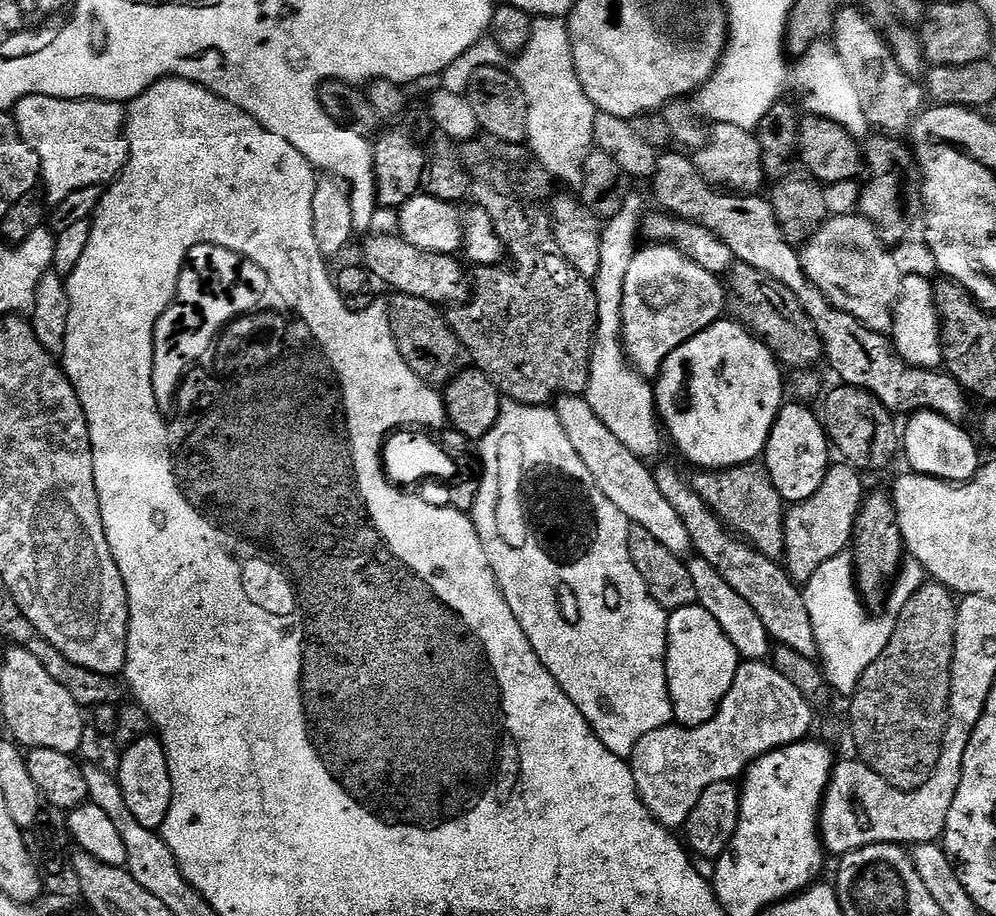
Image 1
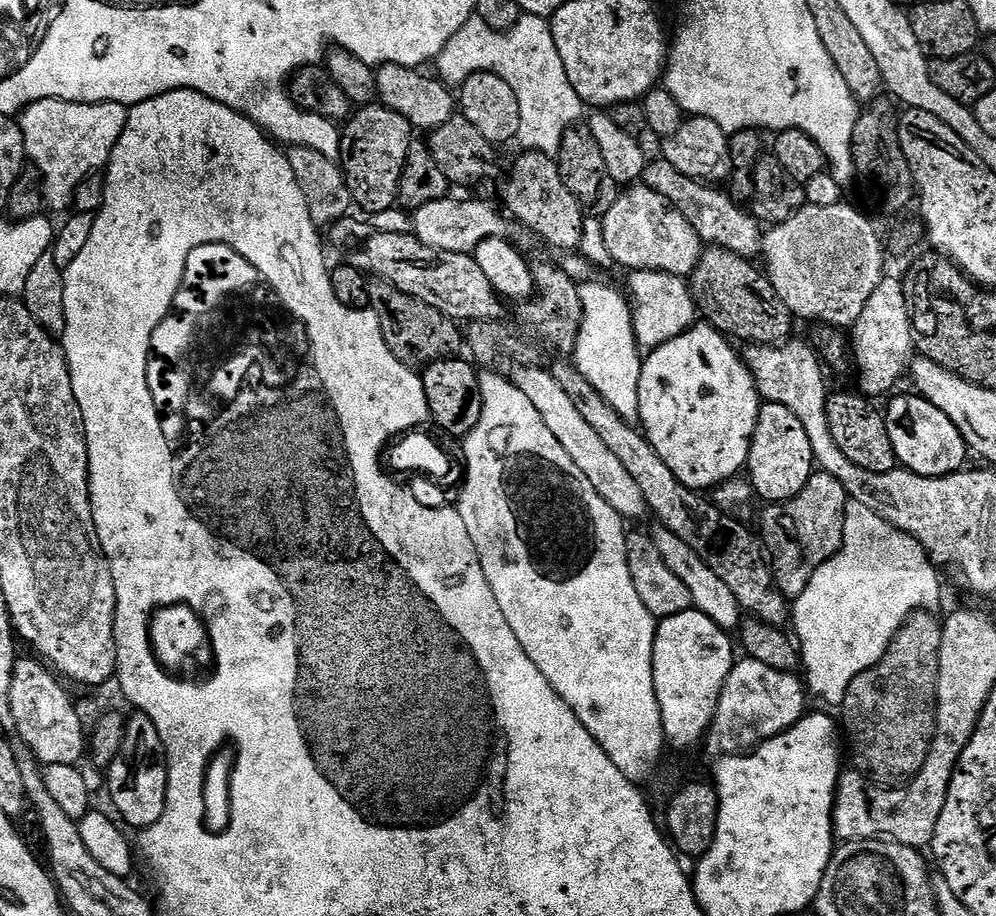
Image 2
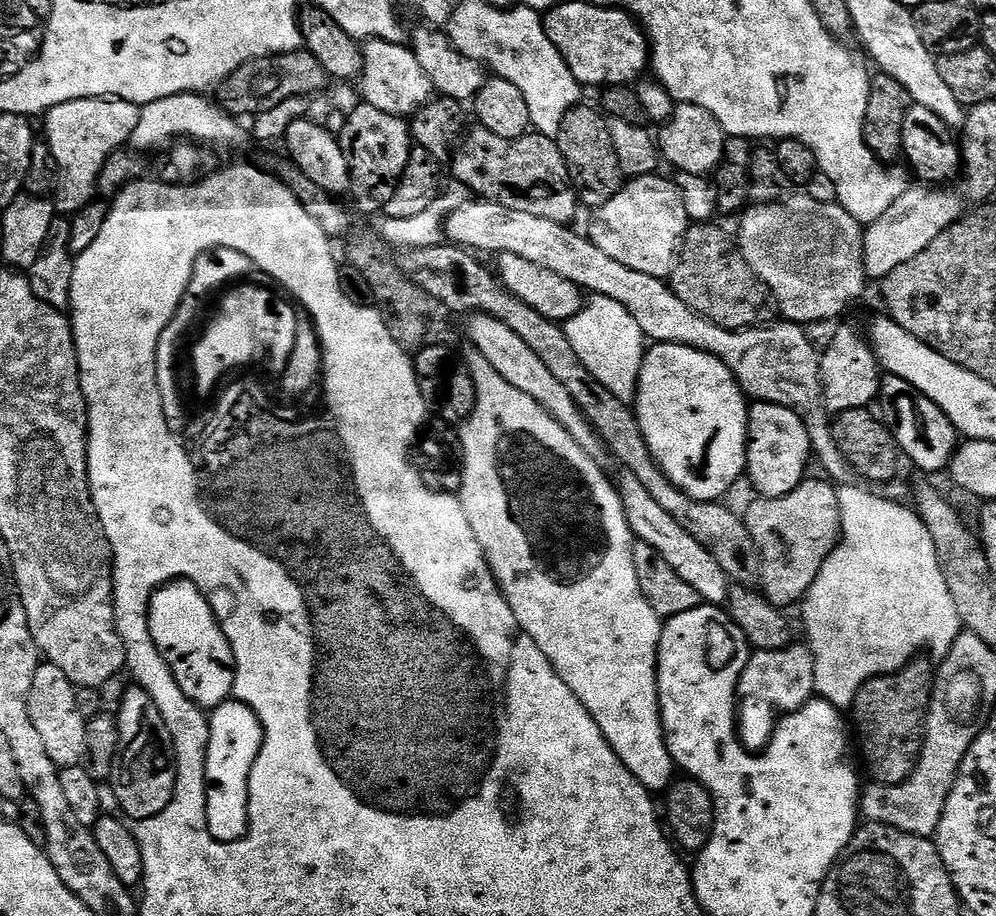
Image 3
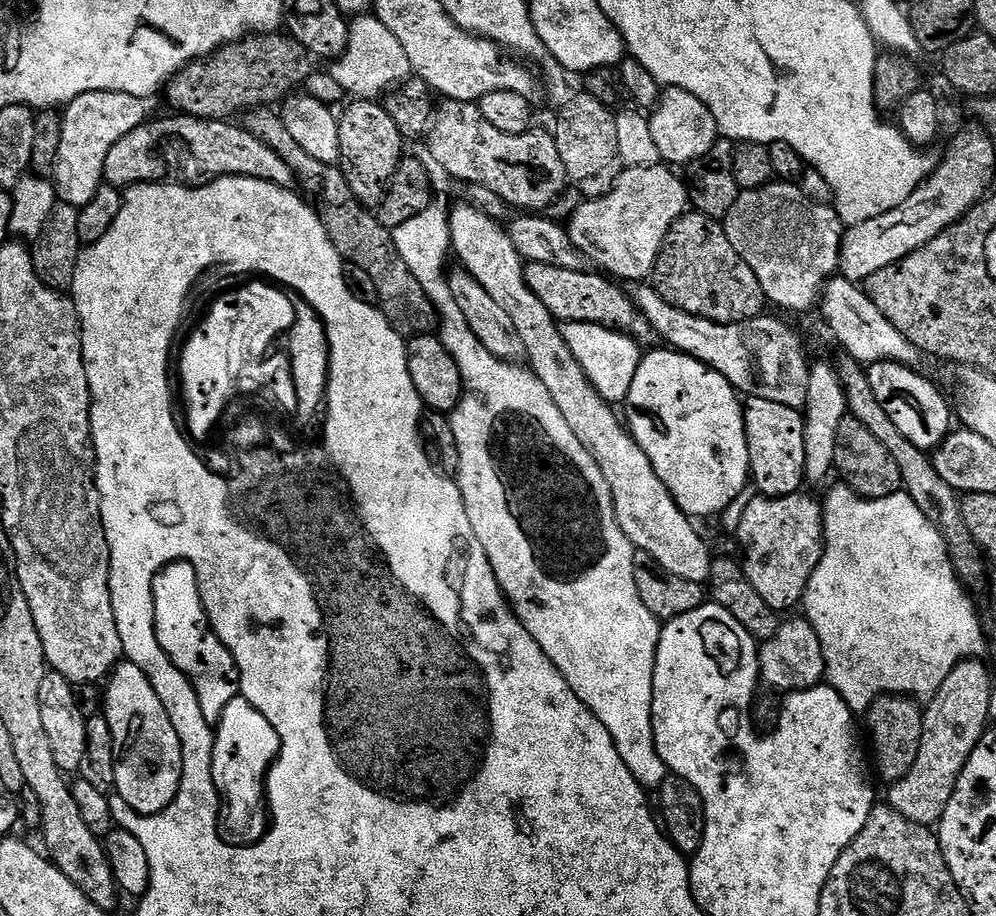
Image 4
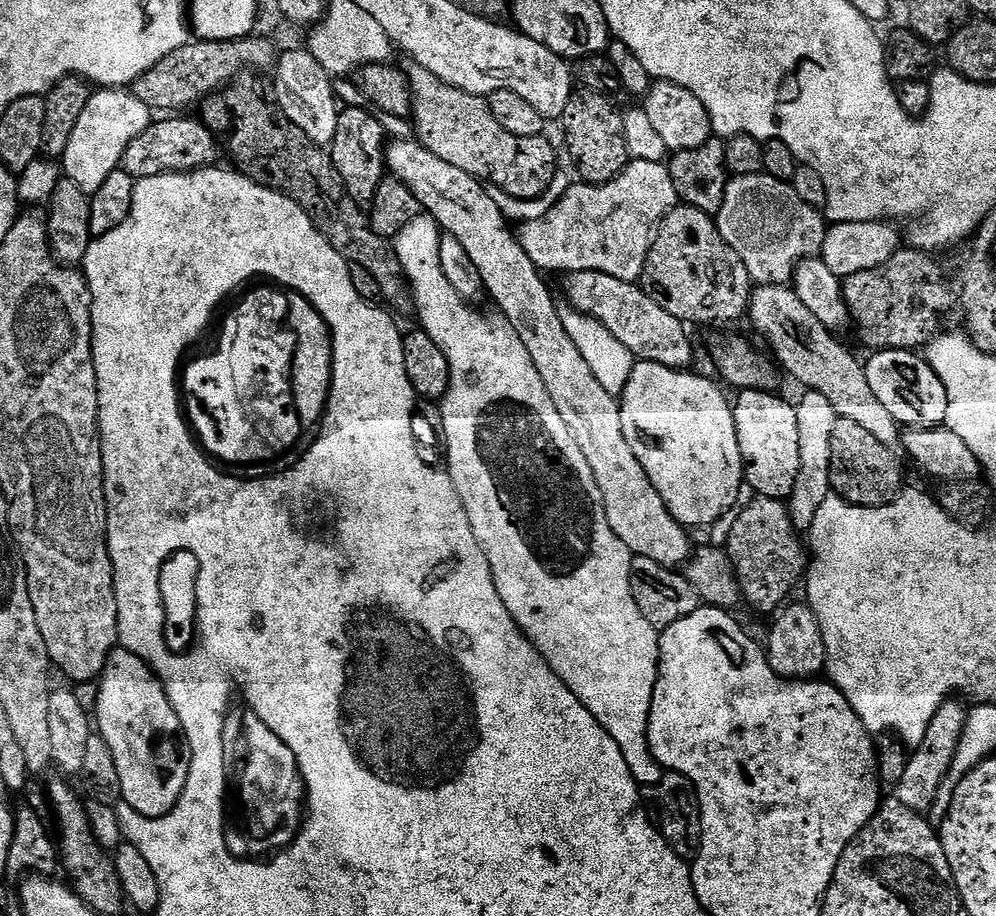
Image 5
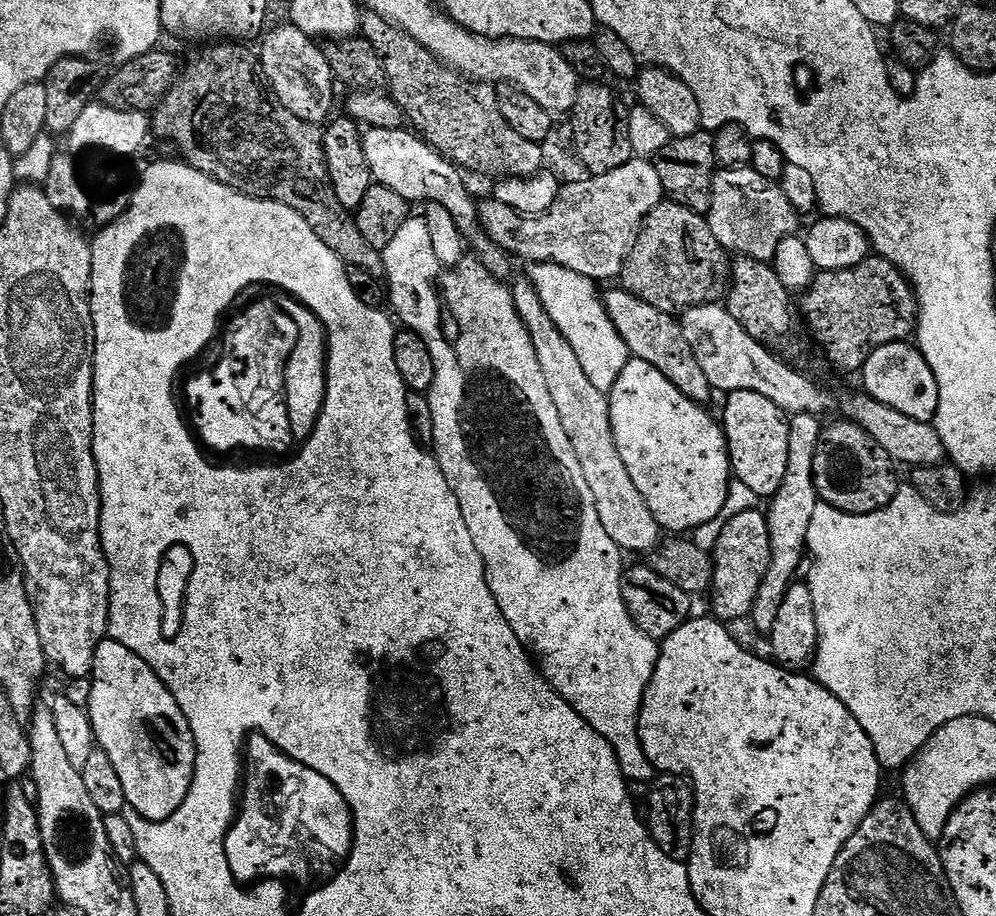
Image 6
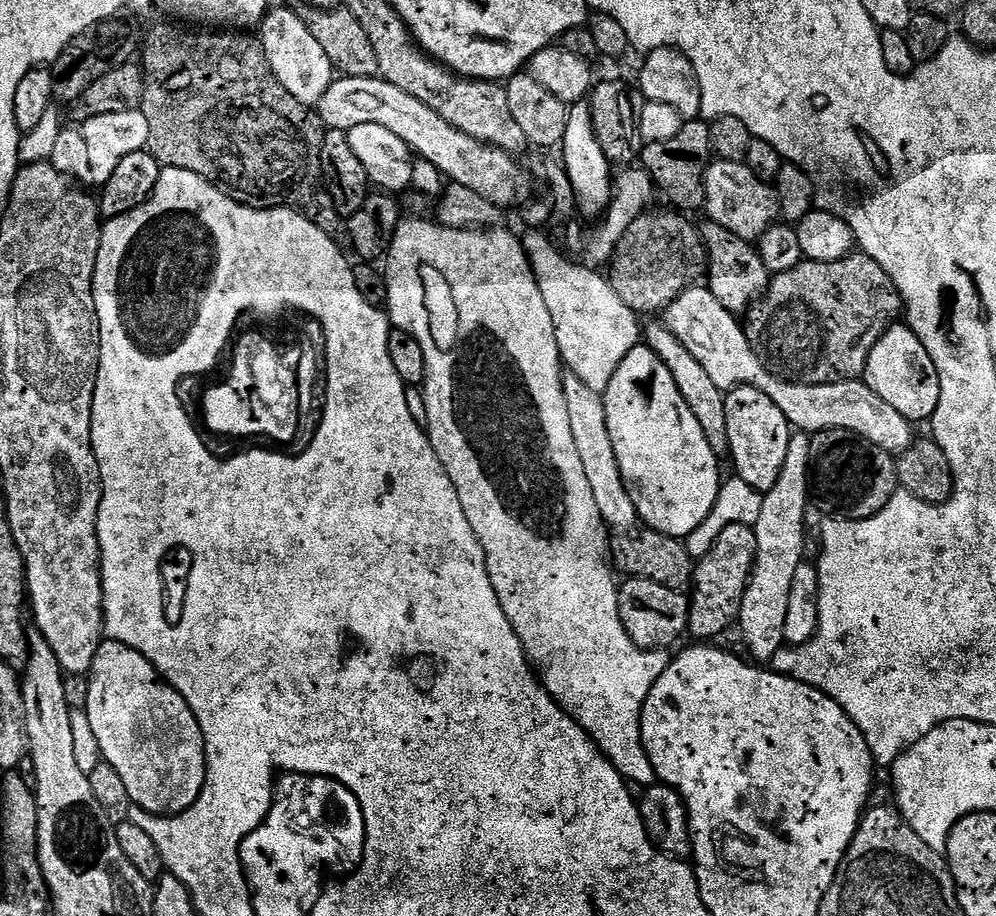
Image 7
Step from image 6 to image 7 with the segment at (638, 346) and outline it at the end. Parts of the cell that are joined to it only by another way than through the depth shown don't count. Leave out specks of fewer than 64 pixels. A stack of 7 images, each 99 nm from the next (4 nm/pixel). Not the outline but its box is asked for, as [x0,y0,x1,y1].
[642,322,727,458]

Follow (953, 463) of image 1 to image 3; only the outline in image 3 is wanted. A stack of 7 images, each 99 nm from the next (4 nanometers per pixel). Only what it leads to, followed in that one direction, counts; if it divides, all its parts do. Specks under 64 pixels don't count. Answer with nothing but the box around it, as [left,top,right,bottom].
[879,375,958,472]

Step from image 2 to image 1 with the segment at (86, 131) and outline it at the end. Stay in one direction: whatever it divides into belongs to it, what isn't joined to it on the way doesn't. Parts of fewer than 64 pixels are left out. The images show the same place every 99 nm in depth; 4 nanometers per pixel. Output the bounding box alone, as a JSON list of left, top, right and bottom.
[14,96,126,201]

